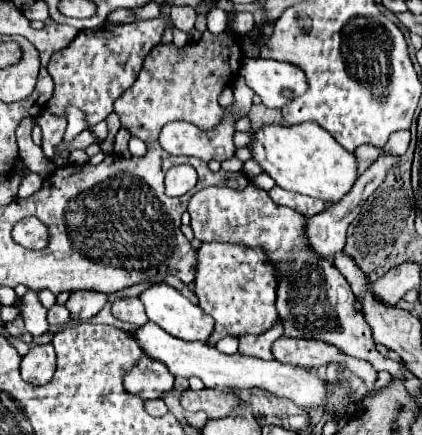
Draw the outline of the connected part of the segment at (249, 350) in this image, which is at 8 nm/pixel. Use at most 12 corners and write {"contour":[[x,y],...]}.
{"contour":[[281,322],[259,336],[239,338],[239,354],[271,360],[271,346],[283,334]]}

